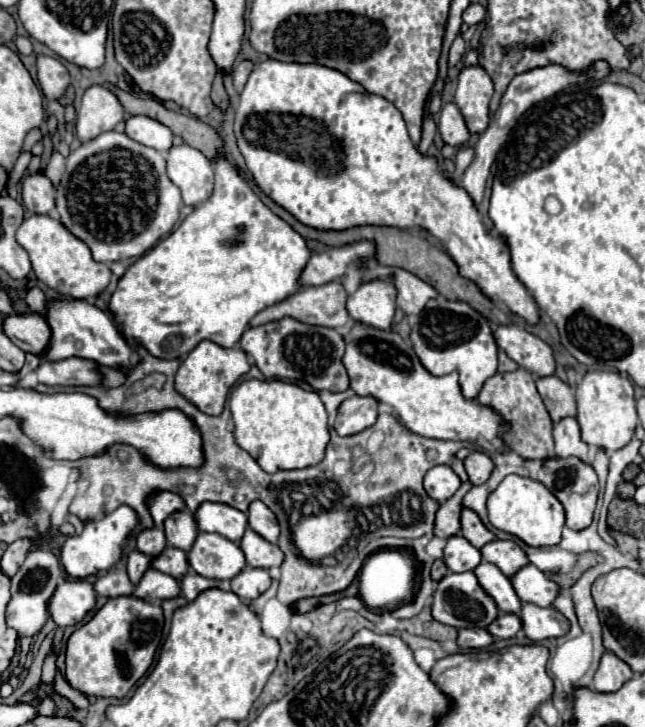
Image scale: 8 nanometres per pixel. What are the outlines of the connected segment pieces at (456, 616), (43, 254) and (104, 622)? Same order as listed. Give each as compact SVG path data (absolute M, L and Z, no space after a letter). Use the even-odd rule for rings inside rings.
M448 572L436 588L434 594L434 604L432 604L432 616L448 626L454 628L488 628L496 616L498 616L498 606L494 602L492 596L488 596L484 592L484 588L478 584L478 578L474 576L474 572L462 572L462 574L454 574Z
M38 214L24 218L16 232L16 240L28 252L32 260L32 270L38 280L54 288L60 296L72 300L88 300L96 298L110 284L110 266L104 262L96 262L90 254L90 248L80 238L76 238L58 218Z
M110 598L94 618L78 628L66 648L66 680L72 688L96 698L124 698L150 668L162 638L164 614L158 604L140 598Z

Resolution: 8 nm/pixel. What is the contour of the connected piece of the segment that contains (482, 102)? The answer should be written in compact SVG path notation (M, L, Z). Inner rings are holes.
M470 66L460 72L454 102L460 108L470 134L482 134L488 128L488 104L492 94L494 86L484 68Z

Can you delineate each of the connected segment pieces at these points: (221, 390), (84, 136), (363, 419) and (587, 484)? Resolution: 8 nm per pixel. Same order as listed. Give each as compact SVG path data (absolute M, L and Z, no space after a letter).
M200 342L180 364L176 372L176 390L190 400L200 412L218 416L224 410L224 402L232 384L250 370L248 356L240 348L222 348L214 342Z
M90 86L76 114L76 138L80 142L90 142L102 132L114 130L122 120L124 108L120 100L104 86Z
M362 396L346 398L338 406L334 430L340 436L352 436L370 428L378 416L376 408L378 408L378 402L374 398L362 398Z
M550 458L544 460L538 480L562 502L566 510L566 526L570 530L584 530L592 524L596 498L598 498L598 476L592 466L580 462L578 458Z

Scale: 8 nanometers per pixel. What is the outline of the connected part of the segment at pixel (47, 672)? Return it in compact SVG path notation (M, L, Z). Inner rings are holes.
M50 650L44 658L42 666L42 682L44 684L54 684L54 674L56 674L56 652Z

